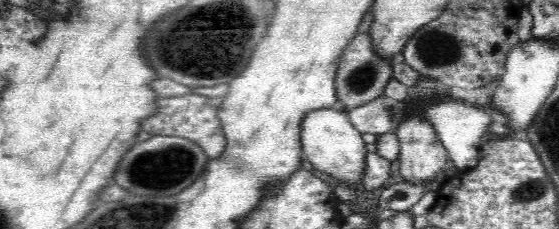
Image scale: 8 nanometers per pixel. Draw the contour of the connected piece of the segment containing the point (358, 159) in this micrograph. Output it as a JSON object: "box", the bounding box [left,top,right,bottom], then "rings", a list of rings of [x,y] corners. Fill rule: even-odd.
{"box":[301,108,366,188],"rings":[[[321,108],[309,112],[301,122],[301,148],[304,160],[315,168],[330,174],[338,184],[359,188],[365,172],[366,143],[353,123],[349,120],[348,113],[331,109]]]}

